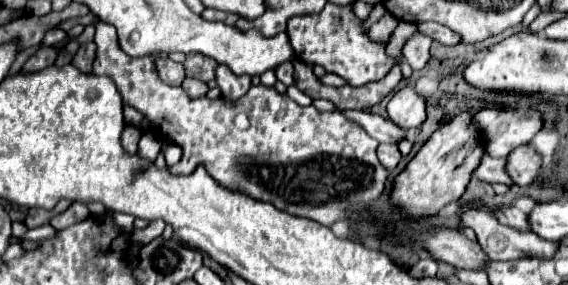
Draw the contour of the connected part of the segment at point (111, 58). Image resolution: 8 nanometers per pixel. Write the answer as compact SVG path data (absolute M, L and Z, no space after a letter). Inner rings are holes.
M96 23L96 59L94 75L108 75L114 79L124 105L138 109L148 121L150 129L164 141L182 147L182 159L170 167L172 175L190 175L198 165L206 167L206 173L230 191L240 191L252 199L272 203L274 207L296 215L312 219L324 227L342 219L342 207L350 203L372 203L386 187L386 169L376 157L378 141L372 139L358 123L346 119L340 111L320 113L316 107L300 107L288 95L280 95L272 87L252 87L238 103L226 103L222 99L190 99L182 87L168 87L158 77L154 57L144 55L130 59L118 45L114 27L108 23ZM238 113L246 113L248 123L234 123Z

